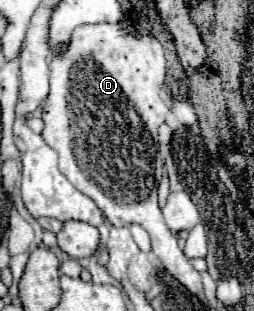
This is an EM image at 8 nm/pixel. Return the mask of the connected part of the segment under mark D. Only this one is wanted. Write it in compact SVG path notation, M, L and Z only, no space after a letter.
M94 24L76 28L66 50L54 56L50 62L52 76L50 94L42 112L42 138L60 154L60 170L66 174L66 178L82 194L90 196L96 202L108 224L144 226L152 238L154 254L160 258L162 266L192 294L202 294L200 274L192 268L188 258L178 248L178 242L164 224L162 212L158 208L158 184L164 174L164 160L158 154L158 126L170 112L162 92L166 70L164 66L164 48L154 36L124 36L118 24Z

